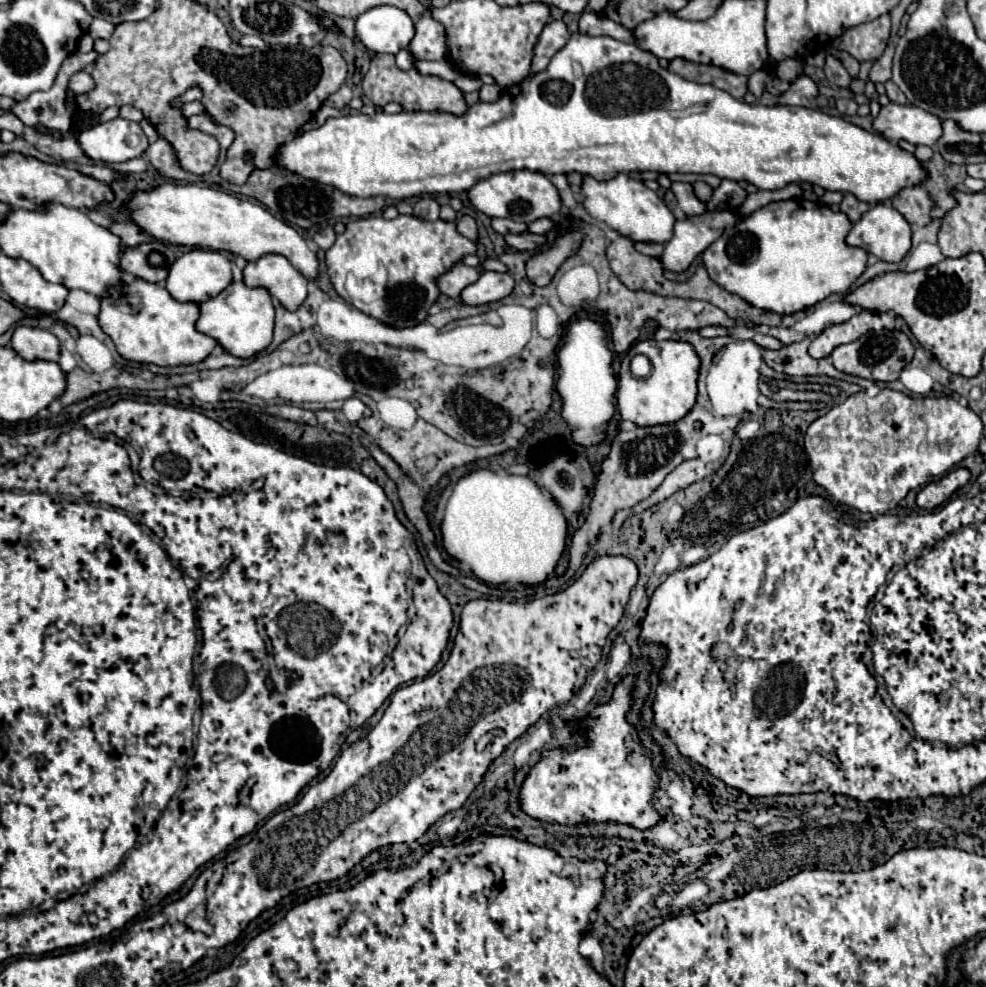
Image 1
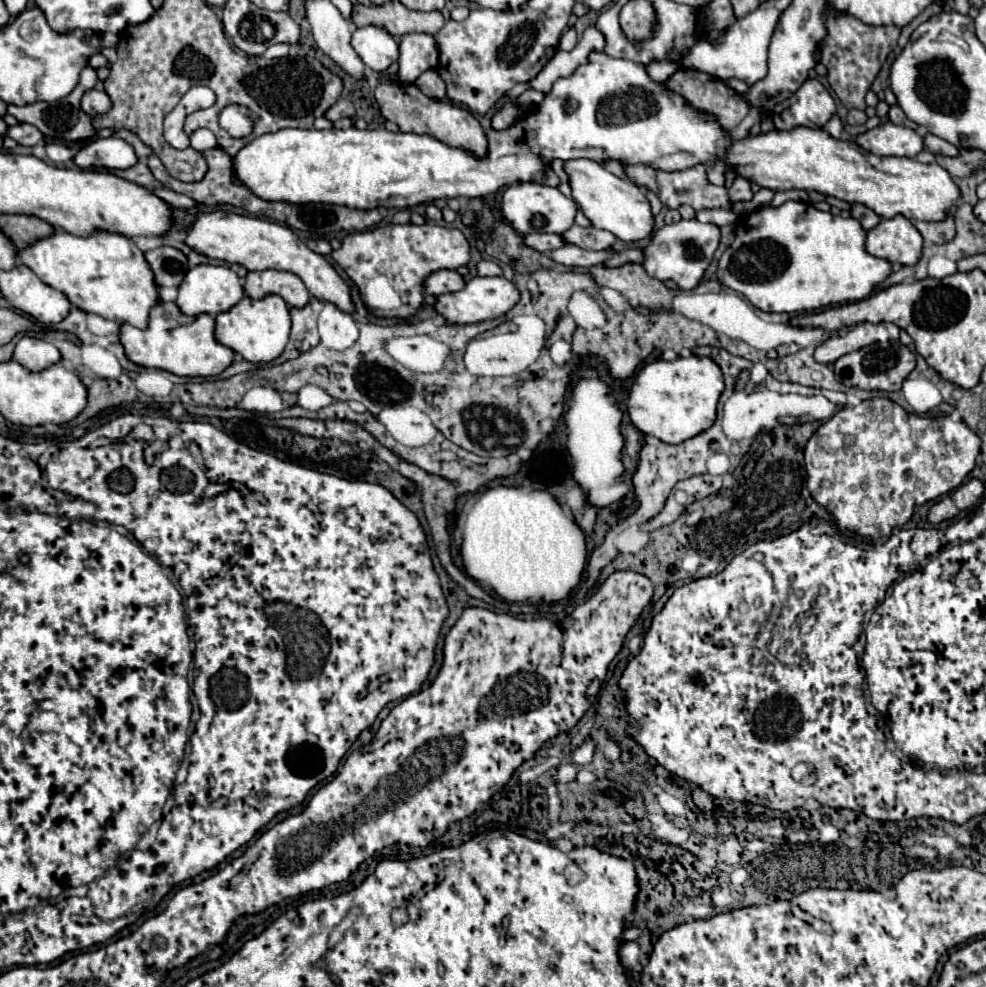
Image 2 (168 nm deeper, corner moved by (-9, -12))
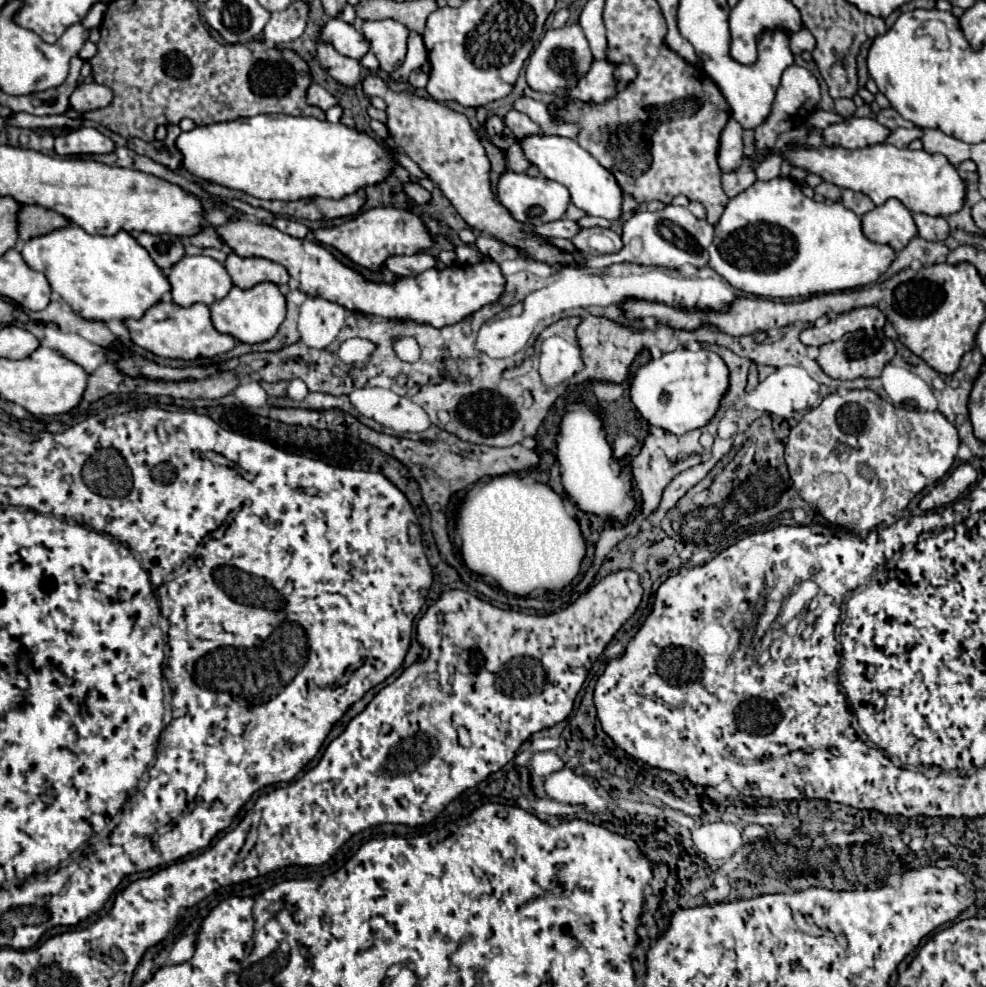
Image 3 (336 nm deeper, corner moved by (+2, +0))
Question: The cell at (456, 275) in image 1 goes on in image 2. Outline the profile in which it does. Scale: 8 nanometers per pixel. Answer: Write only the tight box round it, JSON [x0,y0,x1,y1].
[425,270,465,296]

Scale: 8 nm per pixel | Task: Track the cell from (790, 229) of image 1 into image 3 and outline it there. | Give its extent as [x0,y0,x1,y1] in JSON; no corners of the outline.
[708,178,896,298]

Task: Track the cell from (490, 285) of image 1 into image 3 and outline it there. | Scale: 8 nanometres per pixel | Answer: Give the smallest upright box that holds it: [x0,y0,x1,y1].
[216,218,504,328]

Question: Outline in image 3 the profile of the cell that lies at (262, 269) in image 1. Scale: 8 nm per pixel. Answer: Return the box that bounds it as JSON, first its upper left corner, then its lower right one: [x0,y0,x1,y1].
[224,252,288,288]

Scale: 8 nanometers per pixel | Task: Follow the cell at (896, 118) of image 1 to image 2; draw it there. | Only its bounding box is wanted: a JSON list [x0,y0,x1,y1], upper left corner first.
[855,124,923,158]

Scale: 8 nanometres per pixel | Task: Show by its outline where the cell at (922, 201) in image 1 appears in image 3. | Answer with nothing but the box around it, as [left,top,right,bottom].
[914,214,948,240]

